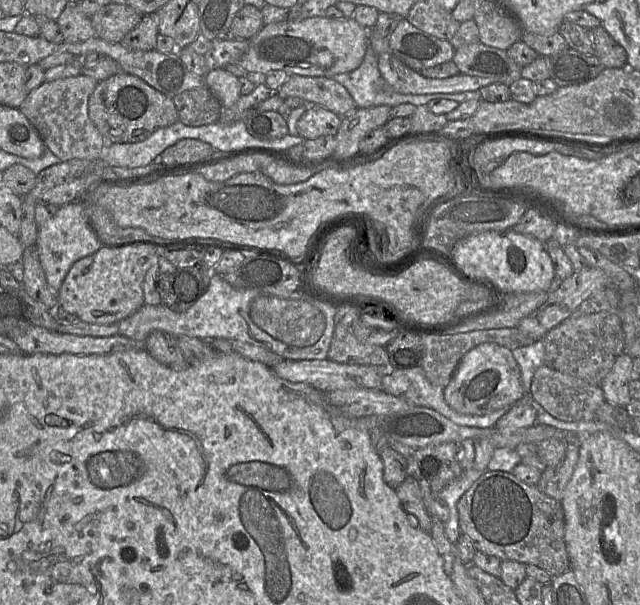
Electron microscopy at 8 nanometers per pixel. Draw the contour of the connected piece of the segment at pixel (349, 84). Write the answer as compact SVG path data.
M370 29L368 31L368 47L360 66L354 71L338 74L333 77L335 81L345 87L358 108L370 108L380 105L387 105L392 108L402 103L410 103L418 107L420 105L425 105L431 100L435 99L450 99L460 104L470 99L481 99L479 91L468 91L454 94L400 94L394 91L392 87L382 78L378 69L377 57L384 52L391 52L389 47L389 37L376 37L374 34L372 34L372 29Z

